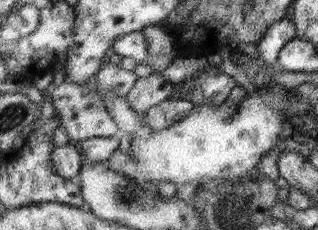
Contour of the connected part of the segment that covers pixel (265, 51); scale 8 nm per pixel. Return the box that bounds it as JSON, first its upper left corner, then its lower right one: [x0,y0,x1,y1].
[256,16,296,63]

